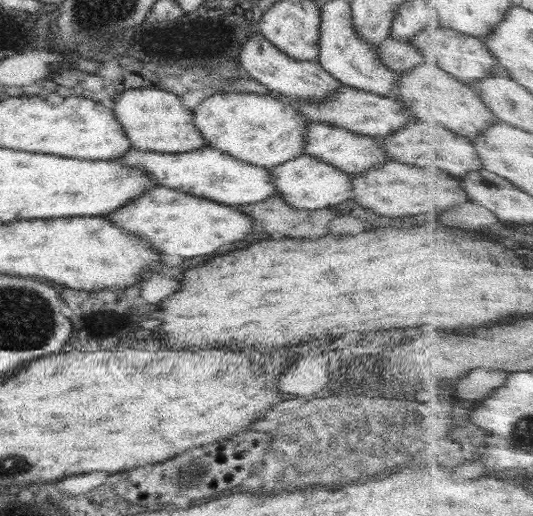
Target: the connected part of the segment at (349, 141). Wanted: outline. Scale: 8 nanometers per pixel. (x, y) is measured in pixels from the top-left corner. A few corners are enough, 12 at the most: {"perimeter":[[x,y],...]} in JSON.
{"perimeter":[[309,123],[303,148],[351,175],[391,160],[376,137]]}

